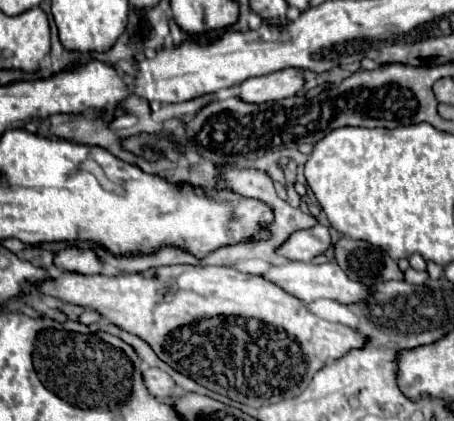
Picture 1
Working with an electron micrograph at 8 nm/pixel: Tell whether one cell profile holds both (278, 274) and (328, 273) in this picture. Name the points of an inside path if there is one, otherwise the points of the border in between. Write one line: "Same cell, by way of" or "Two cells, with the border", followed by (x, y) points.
Same cell, by way of (303, 272)

